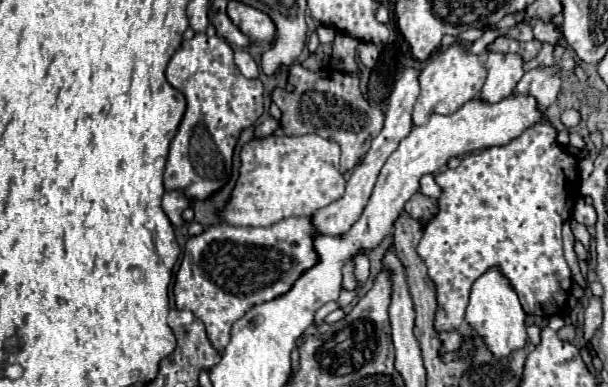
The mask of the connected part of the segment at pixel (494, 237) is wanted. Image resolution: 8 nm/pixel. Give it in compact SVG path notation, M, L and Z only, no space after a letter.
M534 124L510 144L480 150L462 158L456 170L446 168L434 174L436 184L442 188L438 212L424 228L416 252L428 268L428 276L436 284L436 332L460 328L472 284L490 268L498 268L510 280L510 286L518 294L526 314L552 318L564 312L572 290L572 276L562 252L562 224L570 218L574 206L574 168L576 184L580 182L580 176L576 158L558 146L556 134L558 132L552 124Z

